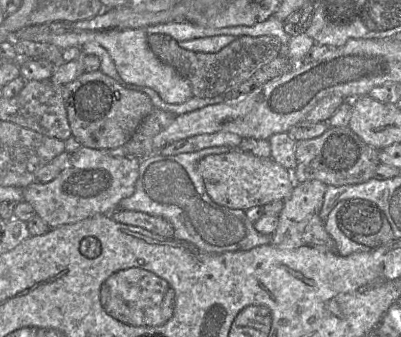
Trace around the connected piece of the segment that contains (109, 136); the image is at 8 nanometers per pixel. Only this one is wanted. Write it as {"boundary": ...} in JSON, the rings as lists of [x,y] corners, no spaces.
{"boundary":[[[100,69],[84,72],[74,81],[64,85],[63,98],[72,136],[82,146],[93,149],[121,148],[154,109],[147,94],[123,87]]]}

